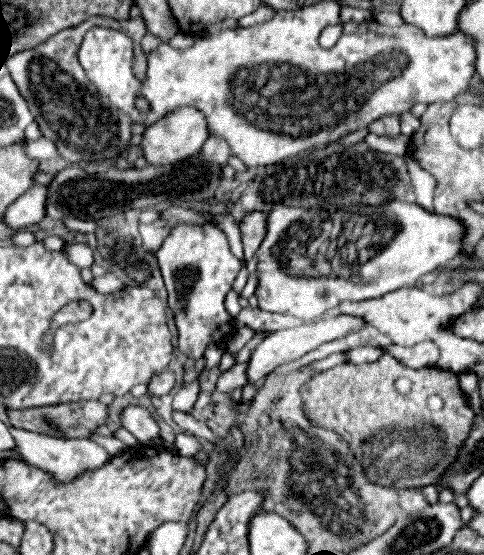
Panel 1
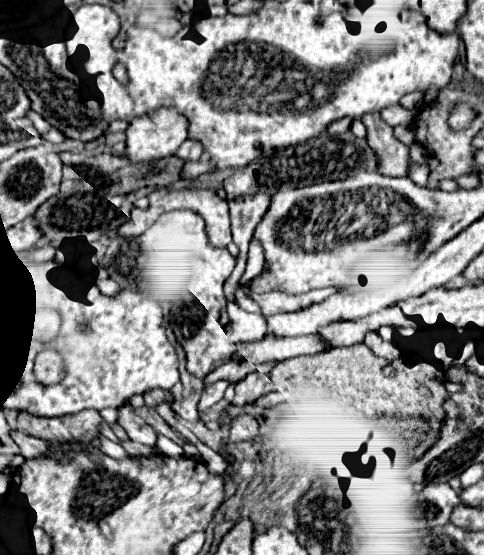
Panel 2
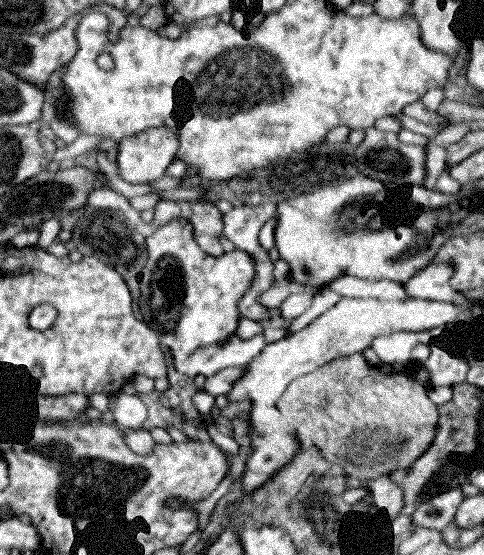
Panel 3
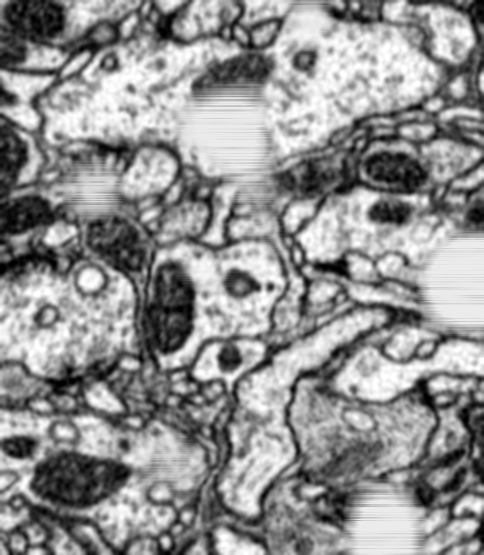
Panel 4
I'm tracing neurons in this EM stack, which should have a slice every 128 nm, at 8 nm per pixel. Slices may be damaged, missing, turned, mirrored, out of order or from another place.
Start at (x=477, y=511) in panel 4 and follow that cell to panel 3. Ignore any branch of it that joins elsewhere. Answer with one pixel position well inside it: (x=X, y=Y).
(x=437, y=514)

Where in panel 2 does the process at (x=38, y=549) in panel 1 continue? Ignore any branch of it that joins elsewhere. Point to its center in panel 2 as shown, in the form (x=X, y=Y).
(x=40, y=542)

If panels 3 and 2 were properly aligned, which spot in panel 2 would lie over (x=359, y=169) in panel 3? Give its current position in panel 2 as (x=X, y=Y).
(x=359, y=162)

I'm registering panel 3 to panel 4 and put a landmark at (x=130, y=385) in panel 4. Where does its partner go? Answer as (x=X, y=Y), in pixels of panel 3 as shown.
(x=141, y=391)

